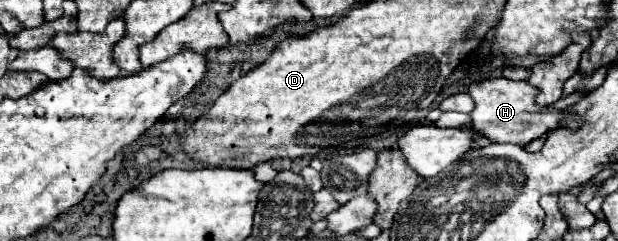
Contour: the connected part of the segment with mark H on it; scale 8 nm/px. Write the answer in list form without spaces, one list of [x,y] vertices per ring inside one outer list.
[[[492,77],[468,87],[468,95],[474,99],[474,111],[470,113],[468,127],[478,131],[492,143],[514,143],[526,147],[530,141],[540,139],[548,131],[560,127],[560,123],[568,123],[570,115],[564,111],[556,111],[552,107],[538,107],[534,103],[534,87],[526,81],[510,81],[504,77]]]

